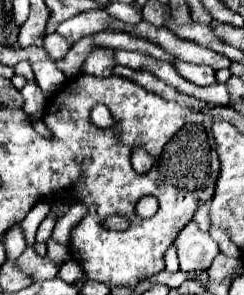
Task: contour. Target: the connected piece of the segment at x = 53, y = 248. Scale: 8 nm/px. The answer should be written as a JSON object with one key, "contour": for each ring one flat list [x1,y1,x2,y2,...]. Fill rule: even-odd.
{"contour":[[48,240,48,242,46,242,46,246,48,246,48,256,50,256,52,260,58,260,60,264,72,258,72,254,70,254,70,248,66,248,66,246,58,244,56,240]]}

